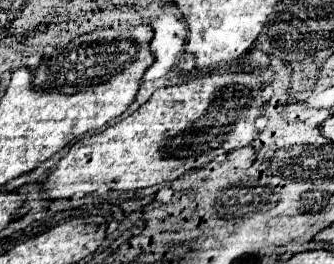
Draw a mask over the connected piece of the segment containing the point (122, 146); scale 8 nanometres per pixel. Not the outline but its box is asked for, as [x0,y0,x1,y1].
[41,74,261,200]

